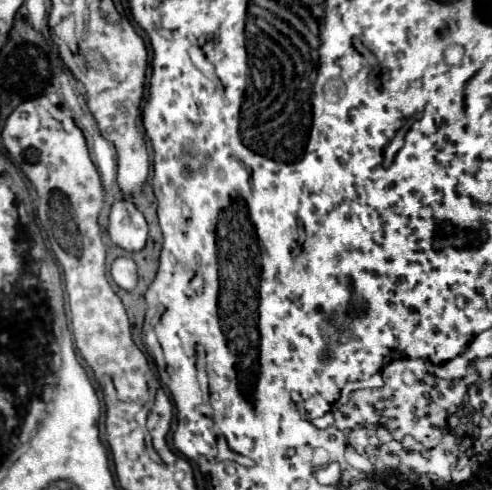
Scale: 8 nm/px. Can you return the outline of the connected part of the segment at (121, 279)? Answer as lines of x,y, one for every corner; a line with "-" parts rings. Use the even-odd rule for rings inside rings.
117,257
111,265
111,277
121,287
131,291
137,285
137,265
129,257

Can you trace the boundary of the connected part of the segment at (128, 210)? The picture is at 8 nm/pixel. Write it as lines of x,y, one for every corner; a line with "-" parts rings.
121,199
111,205
107,233
121,249
141,251
147,241
147,221
129,199

